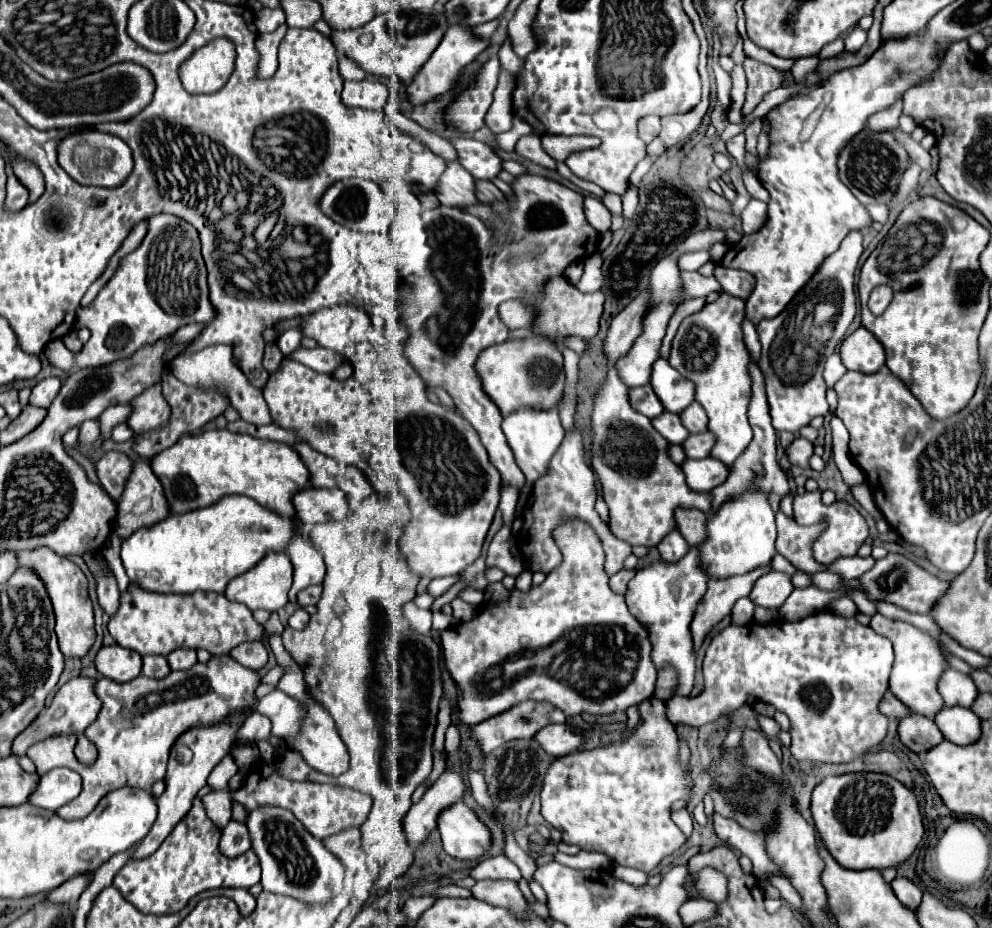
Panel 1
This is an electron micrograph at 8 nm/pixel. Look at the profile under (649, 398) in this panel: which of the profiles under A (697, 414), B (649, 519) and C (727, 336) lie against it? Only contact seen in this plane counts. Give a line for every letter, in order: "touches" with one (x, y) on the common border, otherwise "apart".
A: apart
B: touches (634, 409)
C: apart

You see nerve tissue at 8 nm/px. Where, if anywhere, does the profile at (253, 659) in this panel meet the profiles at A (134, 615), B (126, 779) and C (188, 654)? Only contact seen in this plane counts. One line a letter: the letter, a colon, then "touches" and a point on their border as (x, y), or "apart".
A: touches (243, 642)
B: touches (241, 663)
C: apart

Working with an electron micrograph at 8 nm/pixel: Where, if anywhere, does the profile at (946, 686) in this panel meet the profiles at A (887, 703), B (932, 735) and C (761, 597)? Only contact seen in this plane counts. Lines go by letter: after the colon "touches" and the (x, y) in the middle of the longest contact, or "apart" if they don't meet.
A: apart
B: apart
C: apart

